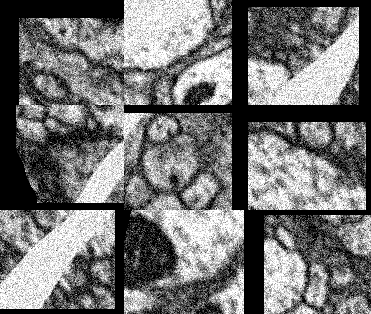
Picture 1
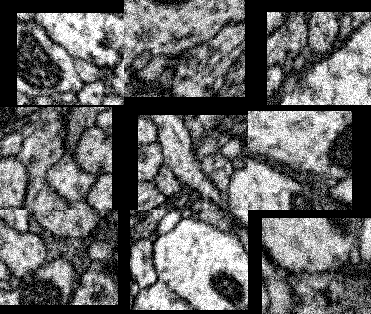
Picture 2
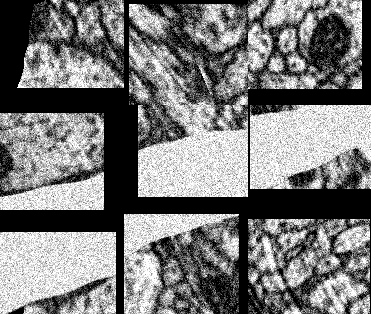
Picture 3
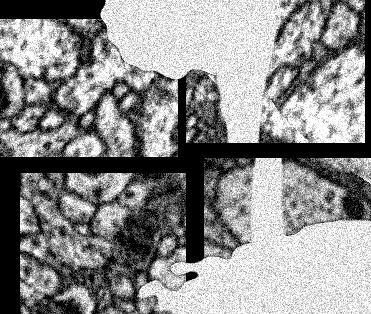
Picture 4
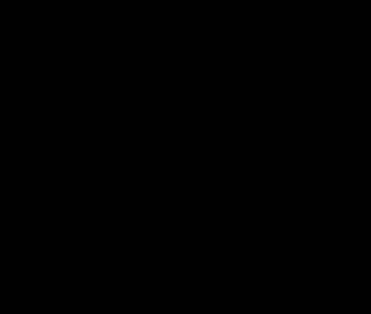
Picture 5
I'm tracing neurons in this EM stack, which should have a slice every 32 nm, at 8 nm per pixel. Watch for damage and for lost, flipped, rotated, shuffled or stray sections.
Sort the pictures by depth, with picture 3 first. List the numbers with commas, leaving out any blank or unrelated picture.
3, 4, 1, 2

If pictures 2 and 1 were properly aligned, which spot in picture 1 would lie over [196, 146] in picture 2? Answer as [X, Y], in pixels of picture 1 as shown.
[332, 32]

